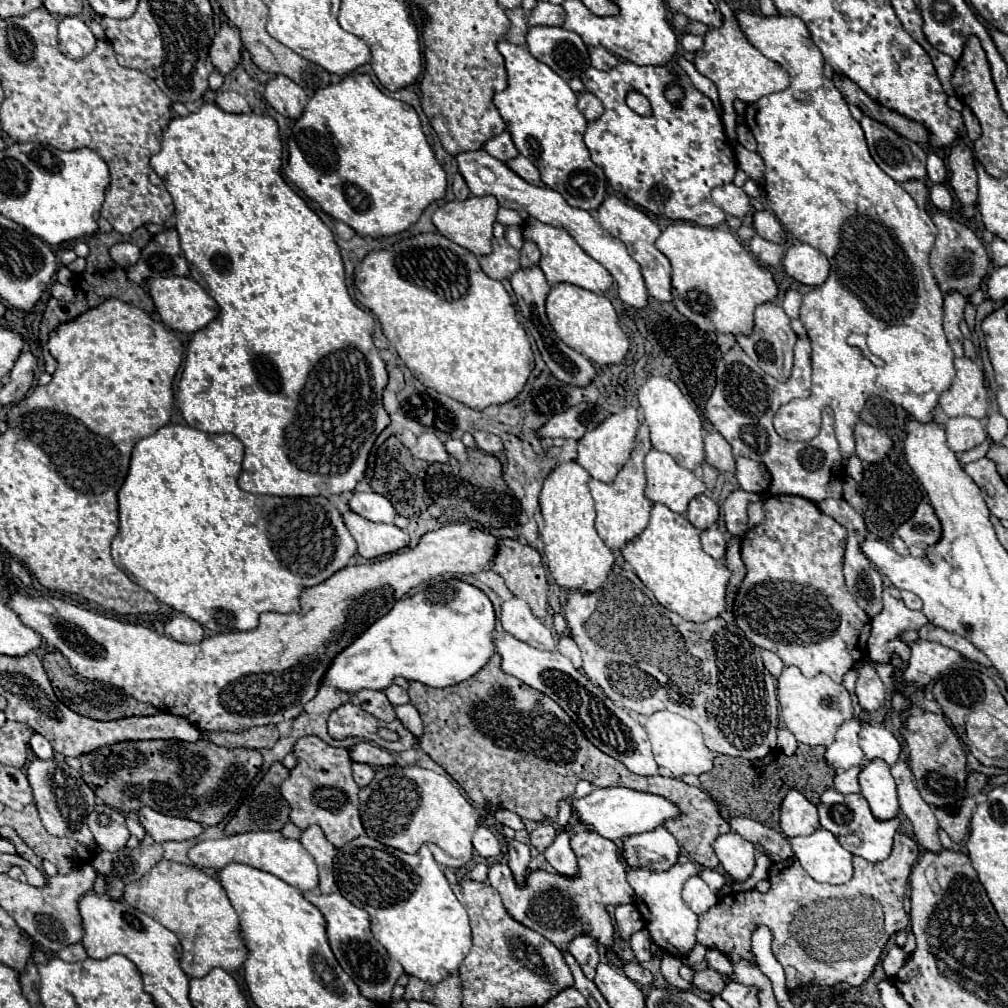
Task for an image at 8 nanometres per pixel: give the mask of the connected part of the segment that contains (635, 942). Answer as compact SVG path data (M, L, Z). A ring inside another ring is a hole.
M642 929L636 935L632 935L630 947L632 947L632 951L634 951L634 955L640 963L650 961L652 953L650 953L650 933L648 933L648 929Z

